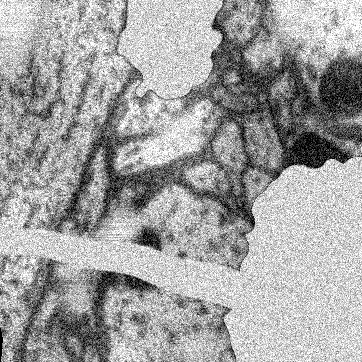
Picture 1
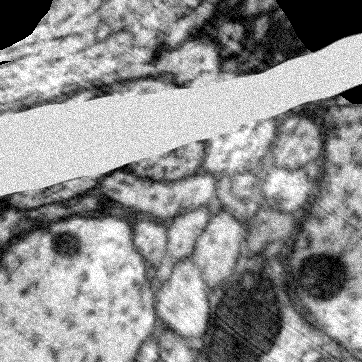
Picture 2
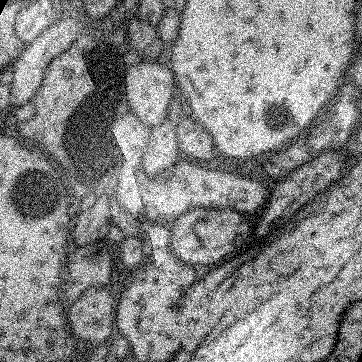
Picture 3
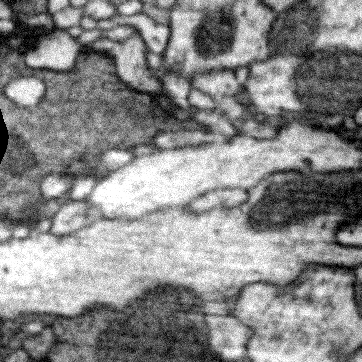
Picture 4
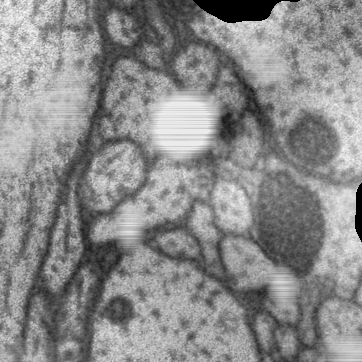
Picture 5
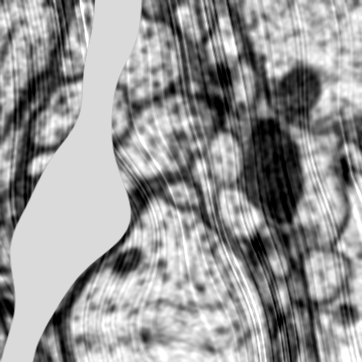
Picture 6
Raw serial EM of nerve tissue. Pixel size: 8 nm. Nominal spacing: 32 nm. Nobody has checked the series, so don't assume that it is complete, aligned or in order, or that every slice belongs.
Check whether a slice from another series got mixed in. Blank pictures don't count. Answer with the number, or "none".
4

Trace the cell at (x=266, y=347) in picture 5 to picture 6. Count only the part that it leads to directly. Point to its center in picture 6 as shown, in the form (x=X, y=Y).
(x=263, y=277)

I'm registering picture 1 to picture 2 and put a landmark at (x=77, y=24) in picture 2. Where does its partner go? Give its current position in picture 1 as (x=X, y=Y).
(x=60, y=73)

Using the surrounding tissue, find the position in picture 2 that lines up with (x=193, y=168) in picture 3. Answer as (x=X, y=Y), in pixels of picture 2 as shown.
(x=161, y=213)

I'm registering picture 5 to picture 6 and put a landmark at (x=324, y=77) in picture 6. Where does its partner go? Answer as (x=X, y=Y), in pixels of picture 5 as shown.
(x=339, y=127)

